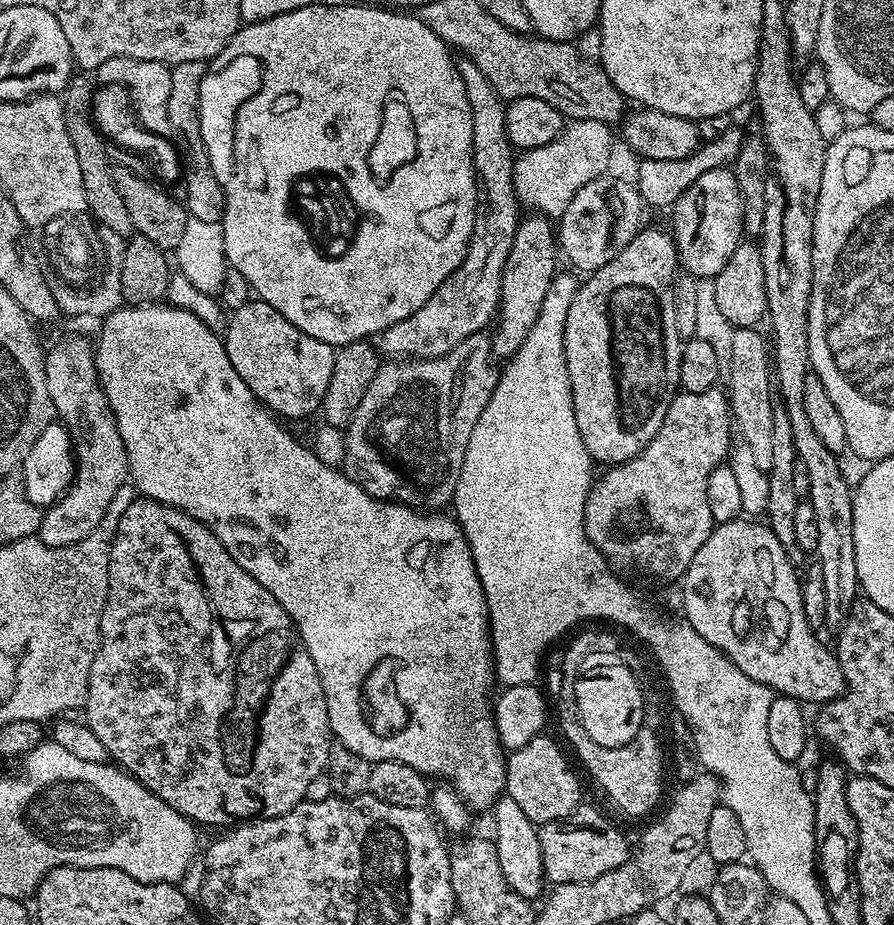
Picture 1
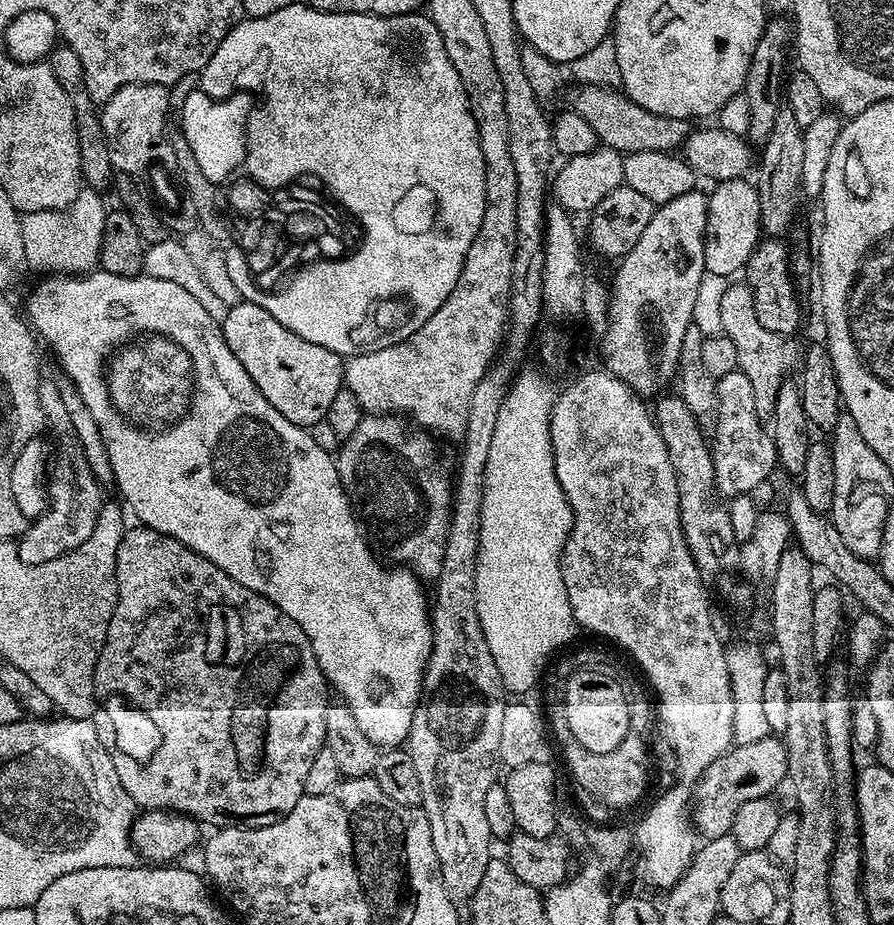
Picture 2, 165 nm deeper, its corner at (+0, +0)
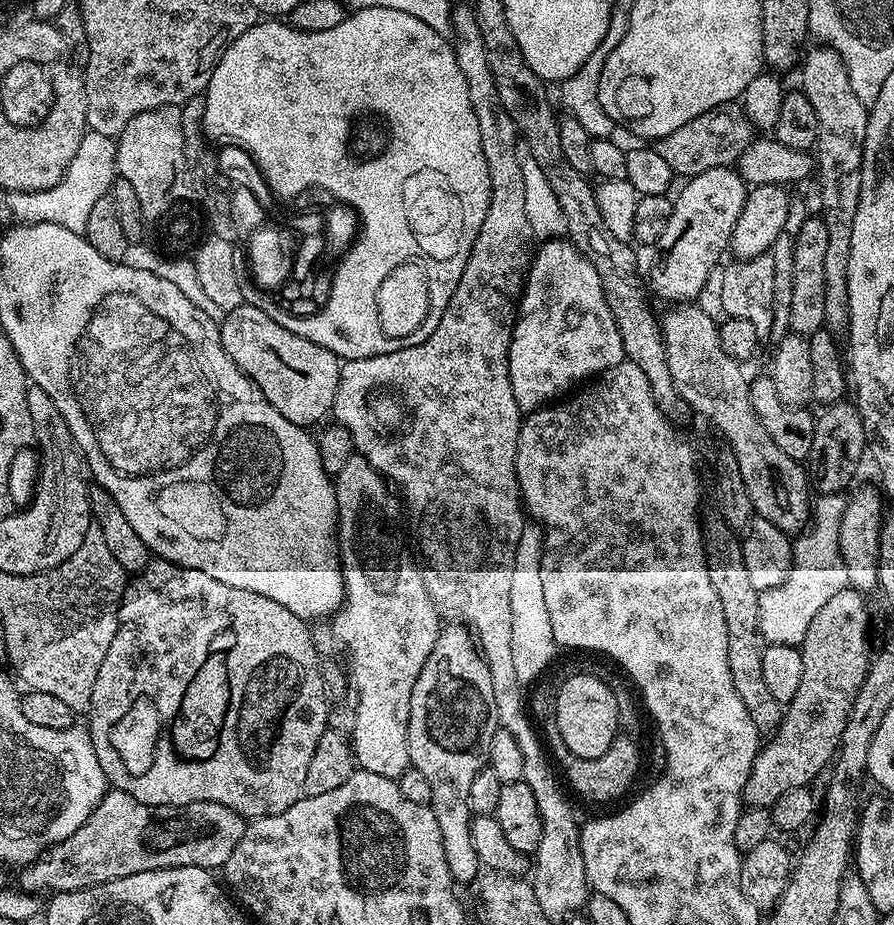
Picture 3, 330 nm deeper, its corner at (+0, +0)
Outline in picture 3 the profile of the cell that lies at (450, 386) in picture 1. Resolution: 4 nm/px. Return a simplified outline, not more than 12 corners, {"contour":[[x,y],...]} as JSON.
{"contour":[[364,456],[334,478],[357,765],[410,767],[410,694],[442,617],[402,500]]}

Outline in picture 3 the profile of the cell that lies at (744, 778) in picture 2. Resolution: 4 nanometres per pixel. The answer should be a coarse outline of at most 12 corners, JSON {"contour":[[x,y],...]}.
{"contour":[[843,588],[798,646],[802,686],[754,758],[749,809],[809,787],[868,673],[868,600]]}

